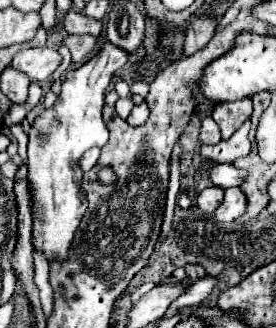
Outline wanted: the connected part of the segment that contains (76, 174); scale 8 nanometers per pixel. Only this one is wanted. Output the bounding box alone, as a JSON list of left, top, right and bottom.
[27,40,129,258]

